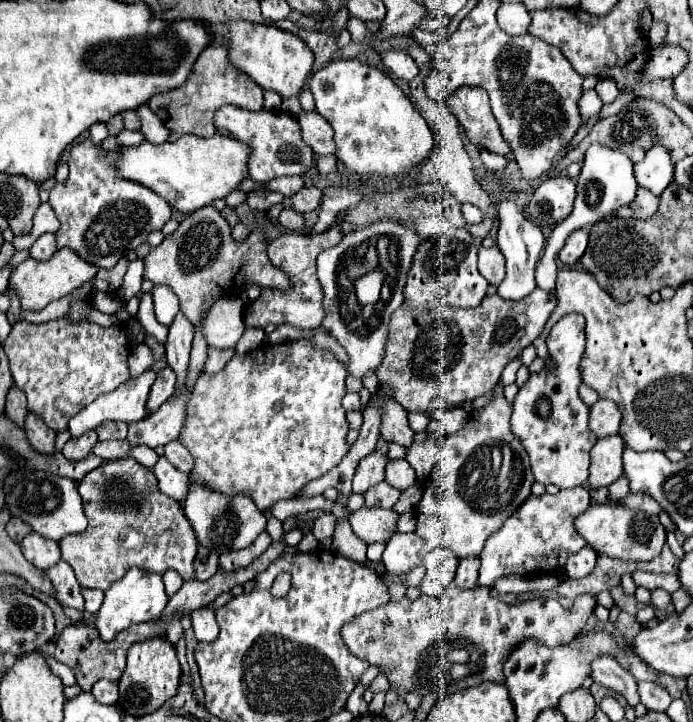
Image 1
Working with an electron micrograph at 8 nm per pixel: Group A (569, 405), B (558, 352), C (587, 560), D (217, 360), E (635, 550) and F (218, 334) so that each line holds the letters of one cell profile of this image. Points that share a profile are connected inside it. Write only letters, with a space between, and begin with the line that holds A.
A B
C
D
E
F

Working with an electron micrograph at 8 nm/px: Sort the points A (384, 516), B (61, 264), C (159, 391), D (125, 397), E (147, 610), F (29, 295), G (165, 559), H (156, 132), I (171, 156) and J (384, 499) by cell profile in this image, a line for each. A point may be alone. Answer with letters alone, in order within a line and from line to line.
A
B F
C
D
E
G
H
I
J

